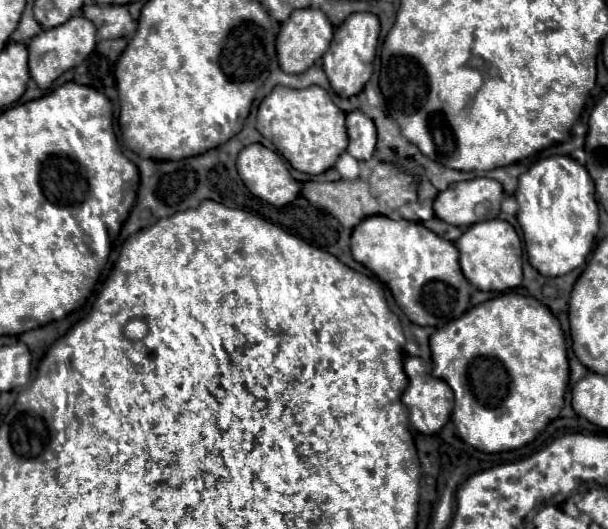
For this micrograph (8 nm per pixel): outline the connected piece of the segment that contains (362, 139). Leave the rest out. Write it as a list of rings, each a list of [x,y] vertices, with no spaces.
[[[361,110],[347,114],[347,134],[349,134],[349,146],[347,152],[355,156],[357,160],[371,160],[375,152],[377,142],[377,130],[369,116],[365,116]]]

